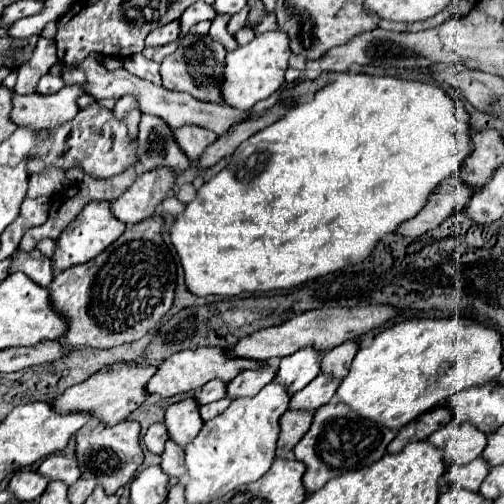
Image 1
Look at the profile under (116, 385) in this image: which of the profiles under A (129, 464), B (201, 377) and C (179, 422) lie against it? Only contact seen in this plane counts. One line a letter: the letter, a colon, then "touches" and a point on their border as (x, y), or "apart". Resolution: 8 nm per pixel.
A: touches (114, 423)
B: touches (150, 379)
C: apart

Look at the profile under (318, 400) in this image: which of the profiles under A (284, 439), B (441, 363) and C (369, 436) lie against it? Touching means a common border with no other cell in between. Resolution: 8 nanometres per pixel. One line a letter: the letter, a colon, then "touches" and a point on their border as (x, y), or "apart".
A: touches (300, 410)
B: touches (336, 389)
C: touches (323, 404)

